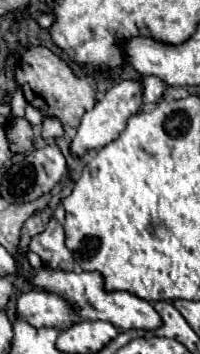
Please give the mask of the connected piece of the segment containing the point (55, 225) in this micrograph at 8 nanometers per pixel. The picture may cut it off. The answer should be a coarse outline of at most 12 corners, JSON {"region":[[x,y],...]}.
{"region":[[53,217],[29,251],[45,267],[73,271],[63,225]]}

